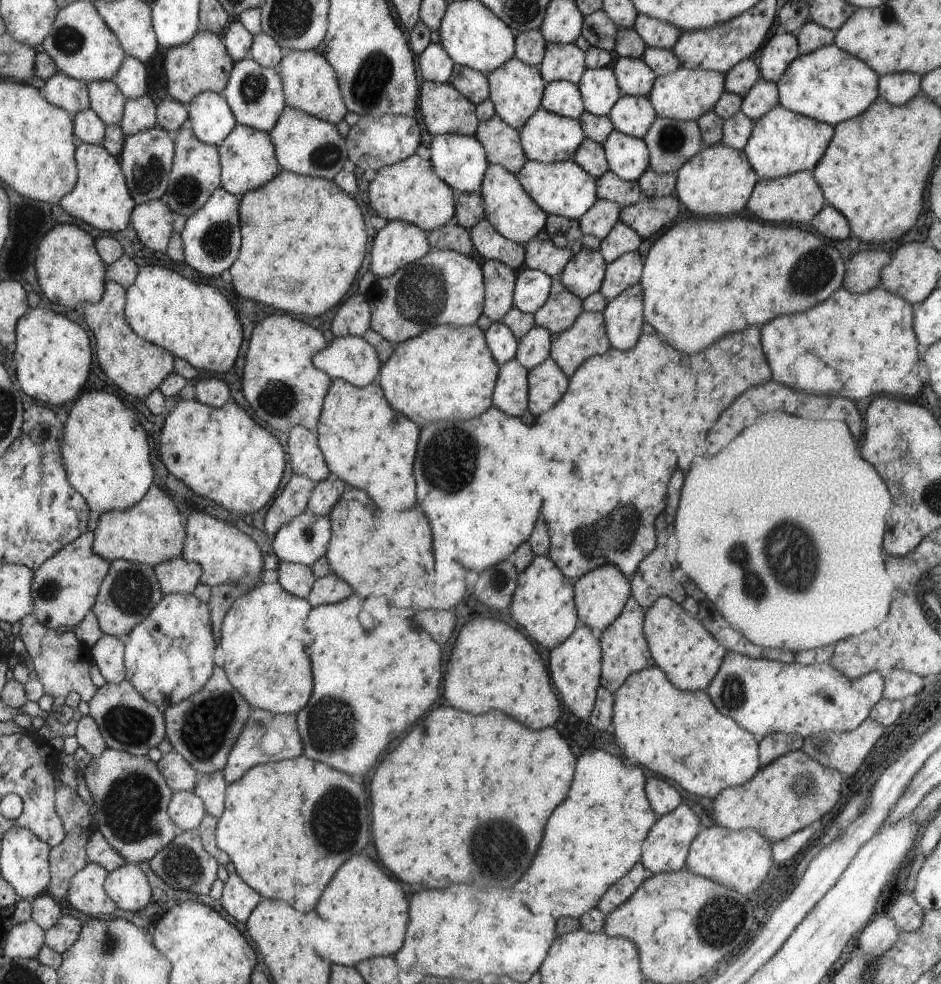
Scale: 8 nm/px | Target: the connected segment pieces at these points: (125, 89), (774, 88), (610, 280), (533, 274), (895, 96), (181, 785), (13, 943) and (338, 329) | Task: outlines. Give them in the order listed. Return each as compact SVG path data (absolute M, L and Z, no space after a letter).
M126 56L114 81L128 99L144 96L148 92L146 68L136 57Z
M761 78L743 96L742 112L757 121L776 106L779 106L778 84Z
M629 252L607 263L606 276L599 291L608 301L615 299L628 287L639 284L642 274L642 256L638 252Z
M536 269L520 270L517 287L514 290L514 303L518 310L534 314L545 304L550 294L552 277Z
M911 72L882 75L879 86L880 98L893 105L903 105L921 94L921 76Z
M180 753L163 754L157 764L174 792L193 792L200 774Z
M34 920L18 923L9 934L6 947L7 956L12 959L34 959L45 945L45 930Z
M355 293L336 312L330 330L335 338L348 335L363 336L369 329L371 312L368 295Z

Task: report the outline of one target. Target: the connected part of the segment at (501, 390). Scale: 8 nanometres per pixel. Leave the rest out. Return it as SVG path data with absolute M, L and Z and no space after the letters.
M515 358L500 365L493 394L494 406L513 417L524 414L529 404L528 374L527 368Z

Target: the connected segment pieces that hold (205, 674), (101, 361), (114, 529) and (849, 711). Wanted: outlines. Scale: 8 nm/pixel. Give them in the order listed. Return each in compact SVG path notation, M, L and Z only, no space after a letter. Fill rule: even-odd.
M194 593L192 594L165 594L160 602L151 608L151 614L143 620L142 623L138 624L125 638L125 660L126 660L126 676L130 681L130 684L138 690L145 701L148 704L156 705L160 710L166 710L166 708L174 706L175 704L182 703L186 699L190 699L192 695L203 690L206 687L208 680L214 674L214 652L216 652L216 637L211 626L211 609L208 603L202 602L196 598Z
M106 280L106 292L99 303L82 303L84 322L88 324L96 343L98 370L102 370L126 394L143 400L172 374L173 354L151 341L144 340L128 324L126 317L127 289Z
M158 486L151 487L142 500L121 511L108 511L97 516L94 549L109 561L124 559L155 567L164 561L183 556L187 532L176 504Z
M728 653L705 691L720 714L740 720L760 742L773 732L792 733L804 740L821 732L850 732L869 717L872 707L882 698L882 690L884 682L878 671L852 679L831 663L788 664Z

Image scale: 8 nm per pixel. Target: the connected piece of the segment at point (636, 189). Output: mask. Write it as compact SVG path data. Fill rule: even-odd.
M611 170L596 180L598 197L615 202L621 208L636 204L643 197L643 191L637 182L624 180Z

